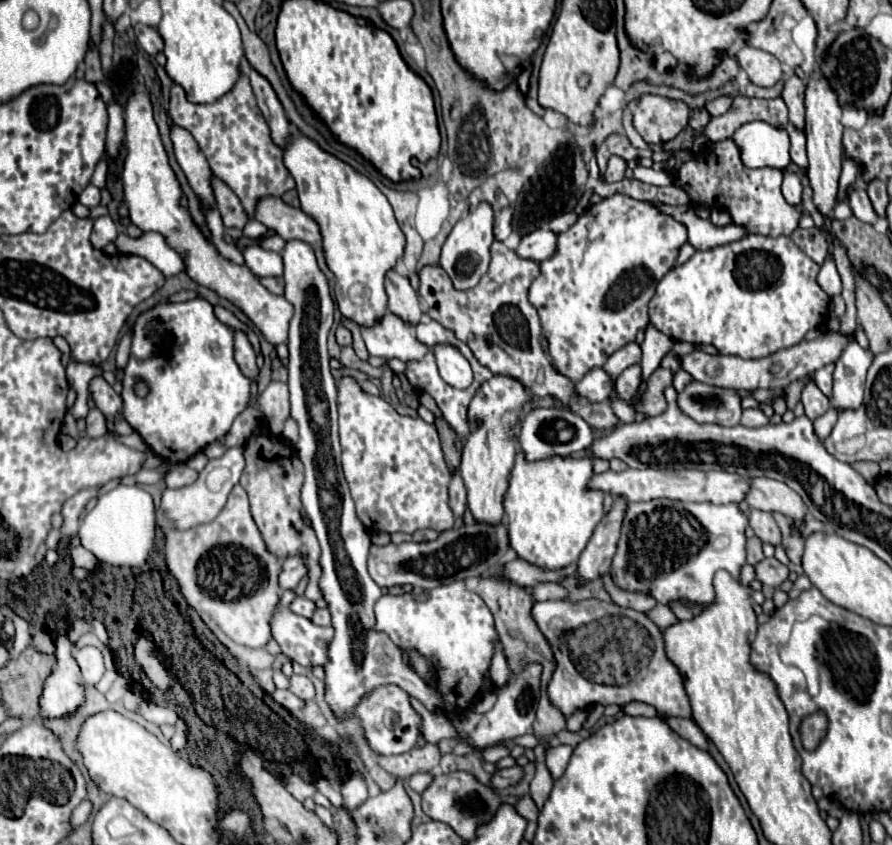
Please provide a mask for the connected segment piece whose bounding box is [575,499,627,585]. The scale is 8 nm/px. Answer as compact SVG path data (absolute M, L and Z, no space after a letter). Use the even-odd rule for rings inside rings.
M617 499L615 507L597 525L593 537L589 539L585 551L581 553L581 557L577 561L575 575L577 575L579 585L585 585L593 579L599 579L601 575L605 575L609 571L611 557L615 555L615 545L619 539L625 507L627 507L627 501Z

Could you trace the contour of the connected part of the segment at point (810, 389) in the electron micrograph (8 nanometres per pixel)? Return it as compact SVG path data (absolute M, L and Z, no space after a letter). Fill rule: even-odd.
M813 381L807 383L807 387L803 389L801 401L803 401L803 407L805 407L805 415L809 419L817 419L829 409L829 399L819 391L819 387Z

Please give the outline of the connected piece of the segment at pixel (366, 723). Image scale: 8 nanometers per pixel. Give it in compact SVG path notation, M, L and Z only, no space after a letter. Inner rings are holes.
M387 685L387 687L375 689L369 697L365 697L357 705L355 713L361 719L363 729L365 729L365 737L369 741L369 747L375 753L379 753L379 755L399 755L399 753L411 751L417 745L419 729L421 729L423 719L413 709L409 693L405 689L401 689L399 685Z

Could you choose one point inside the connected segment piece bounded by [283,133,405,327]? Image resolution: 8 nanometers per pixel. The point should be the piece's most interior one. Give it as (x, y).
(362, 241)

